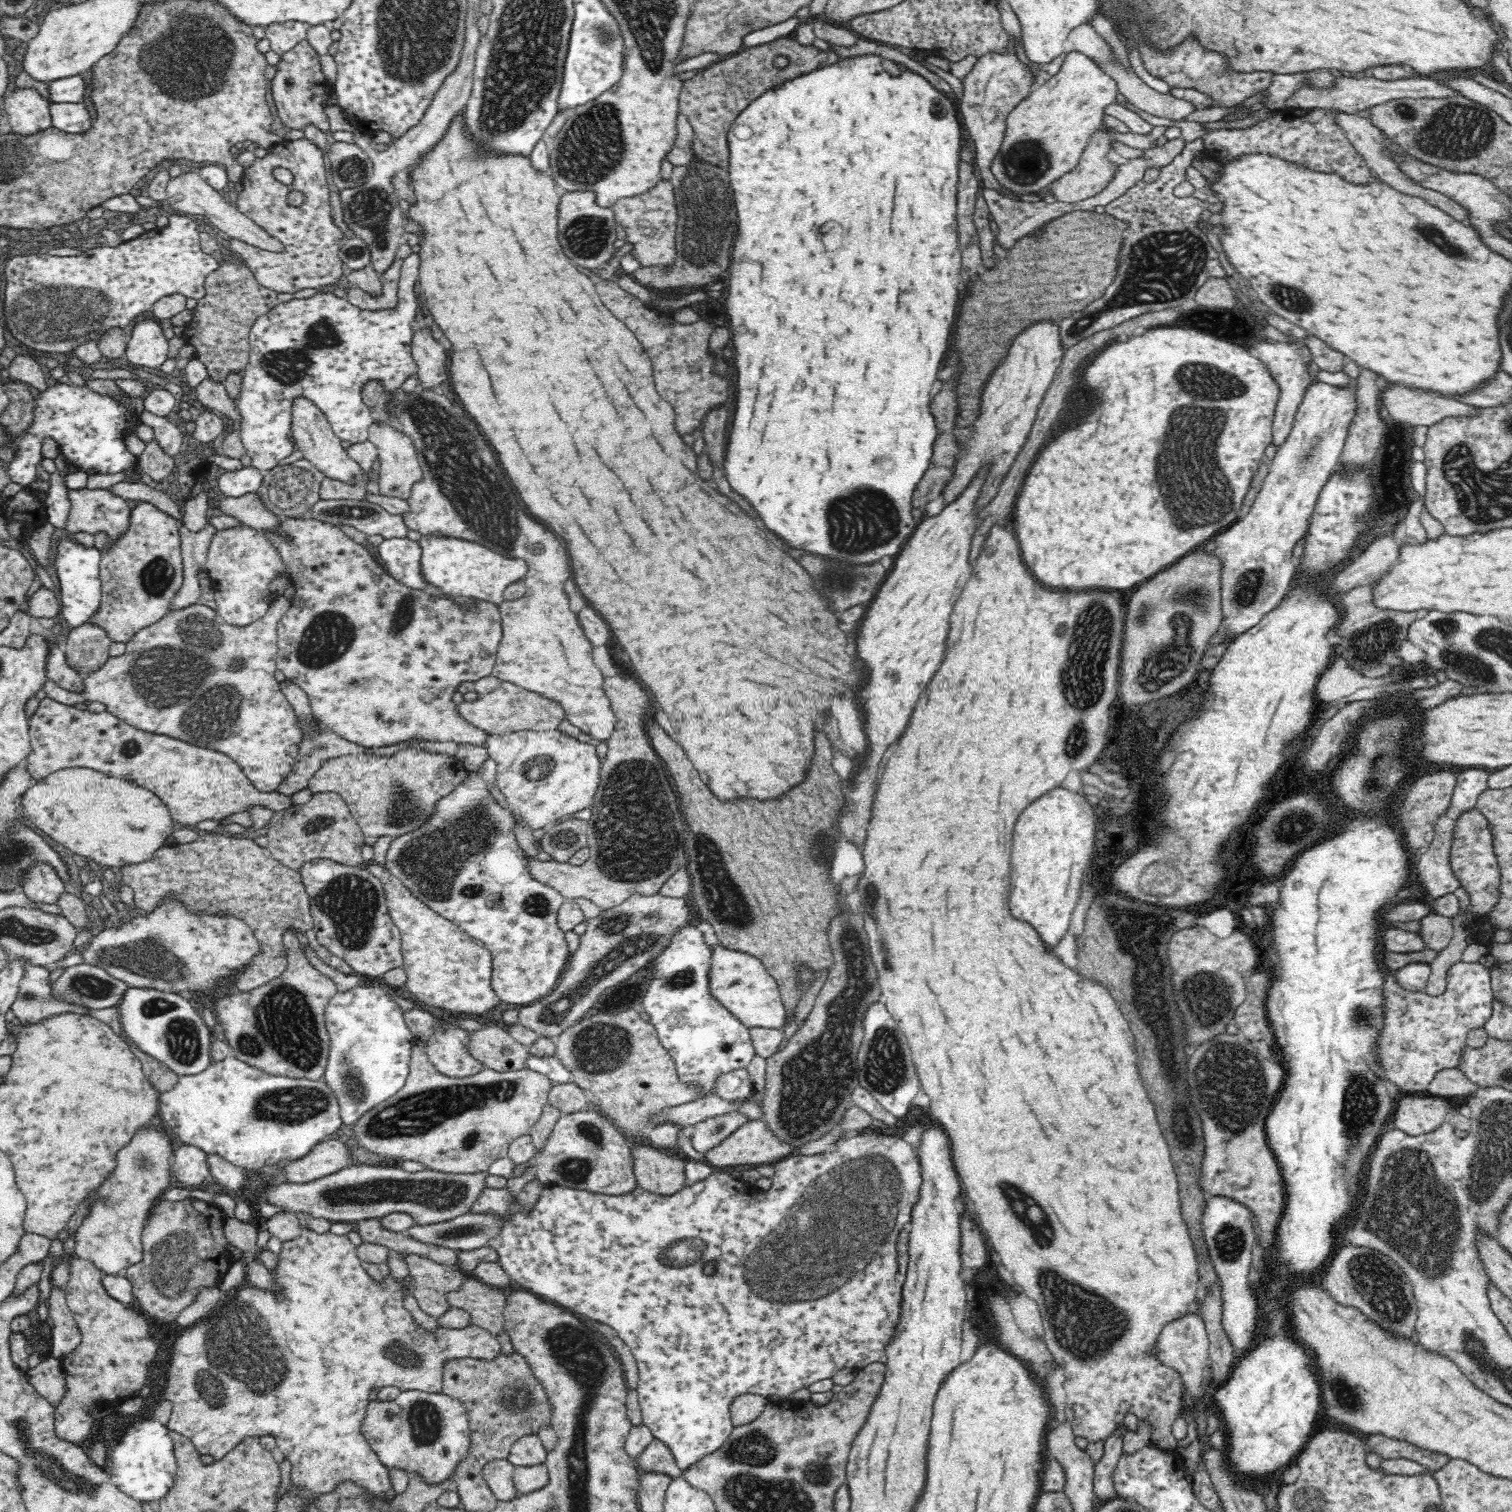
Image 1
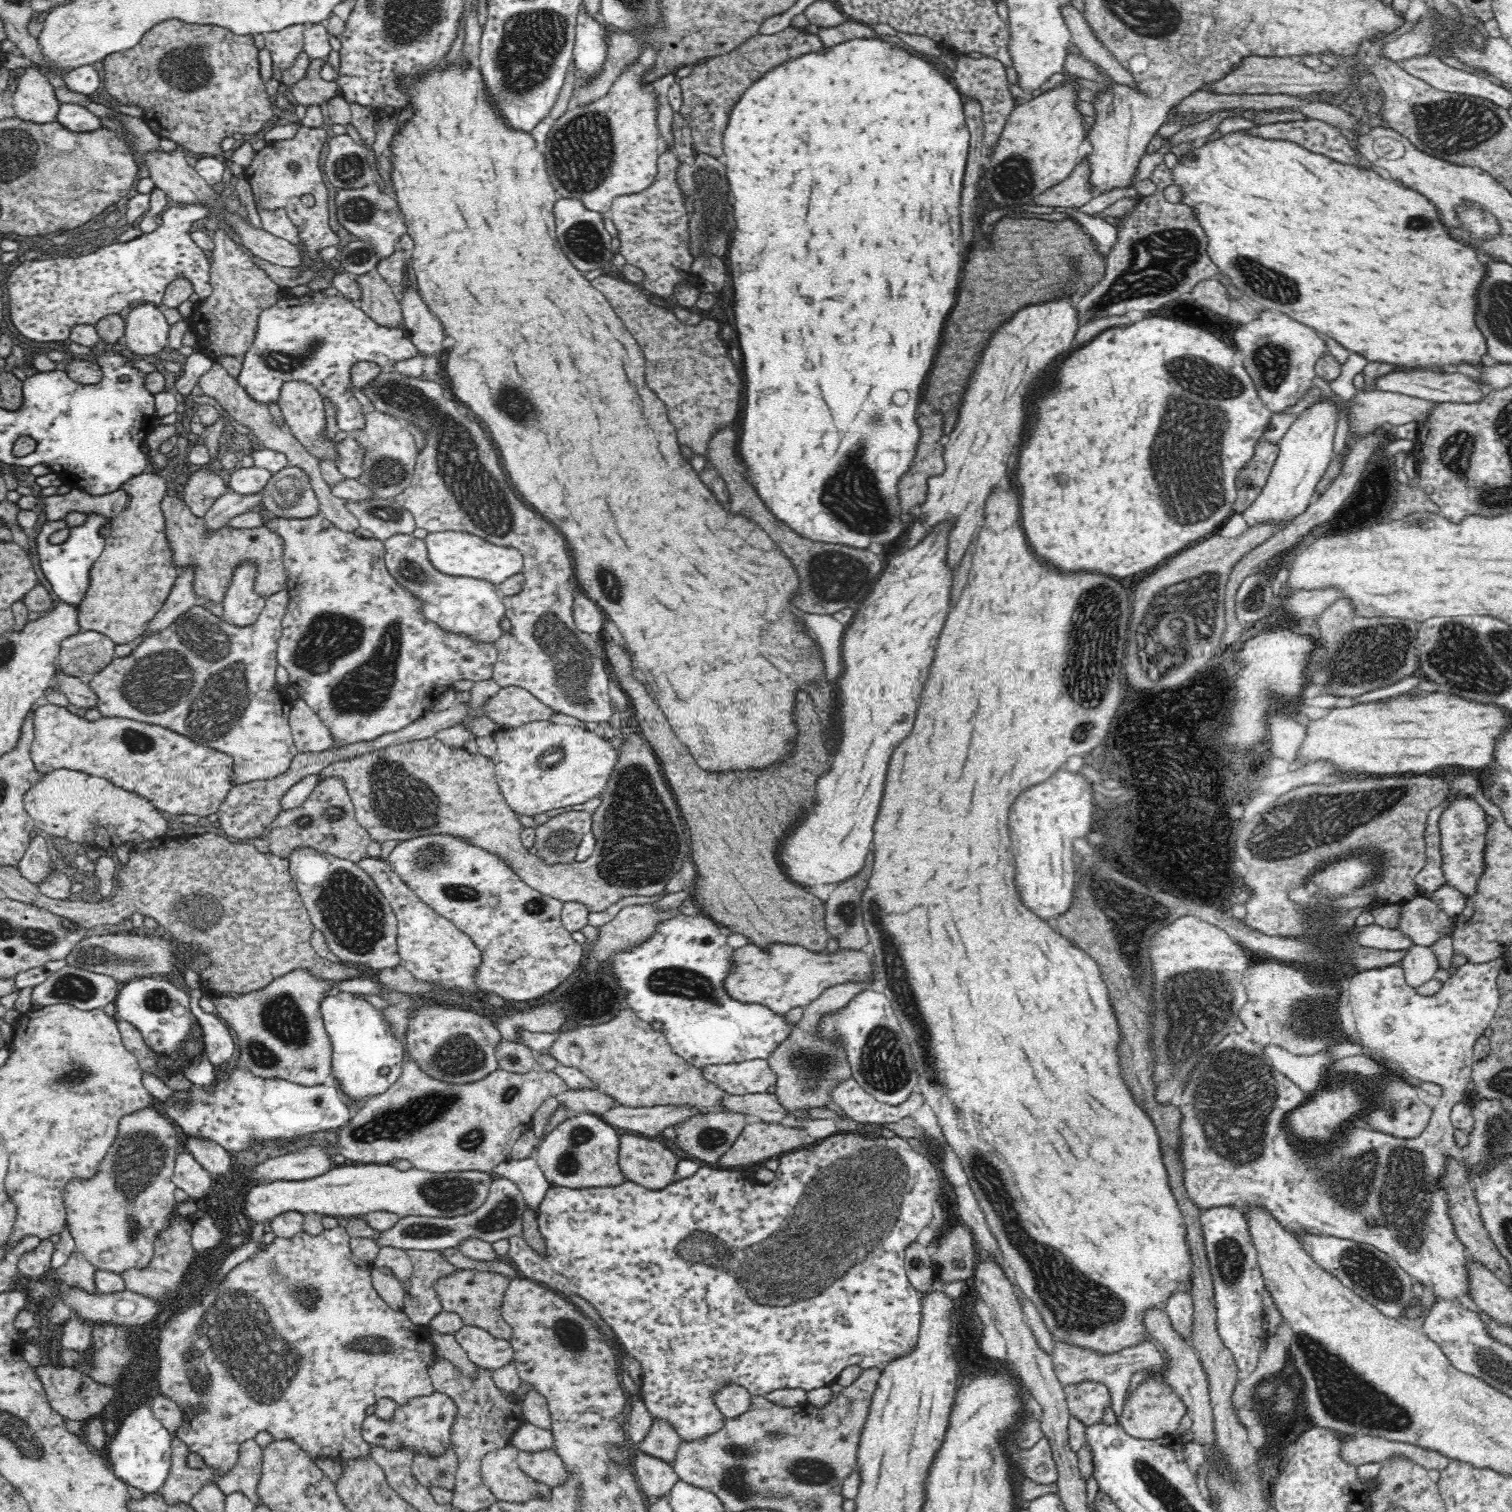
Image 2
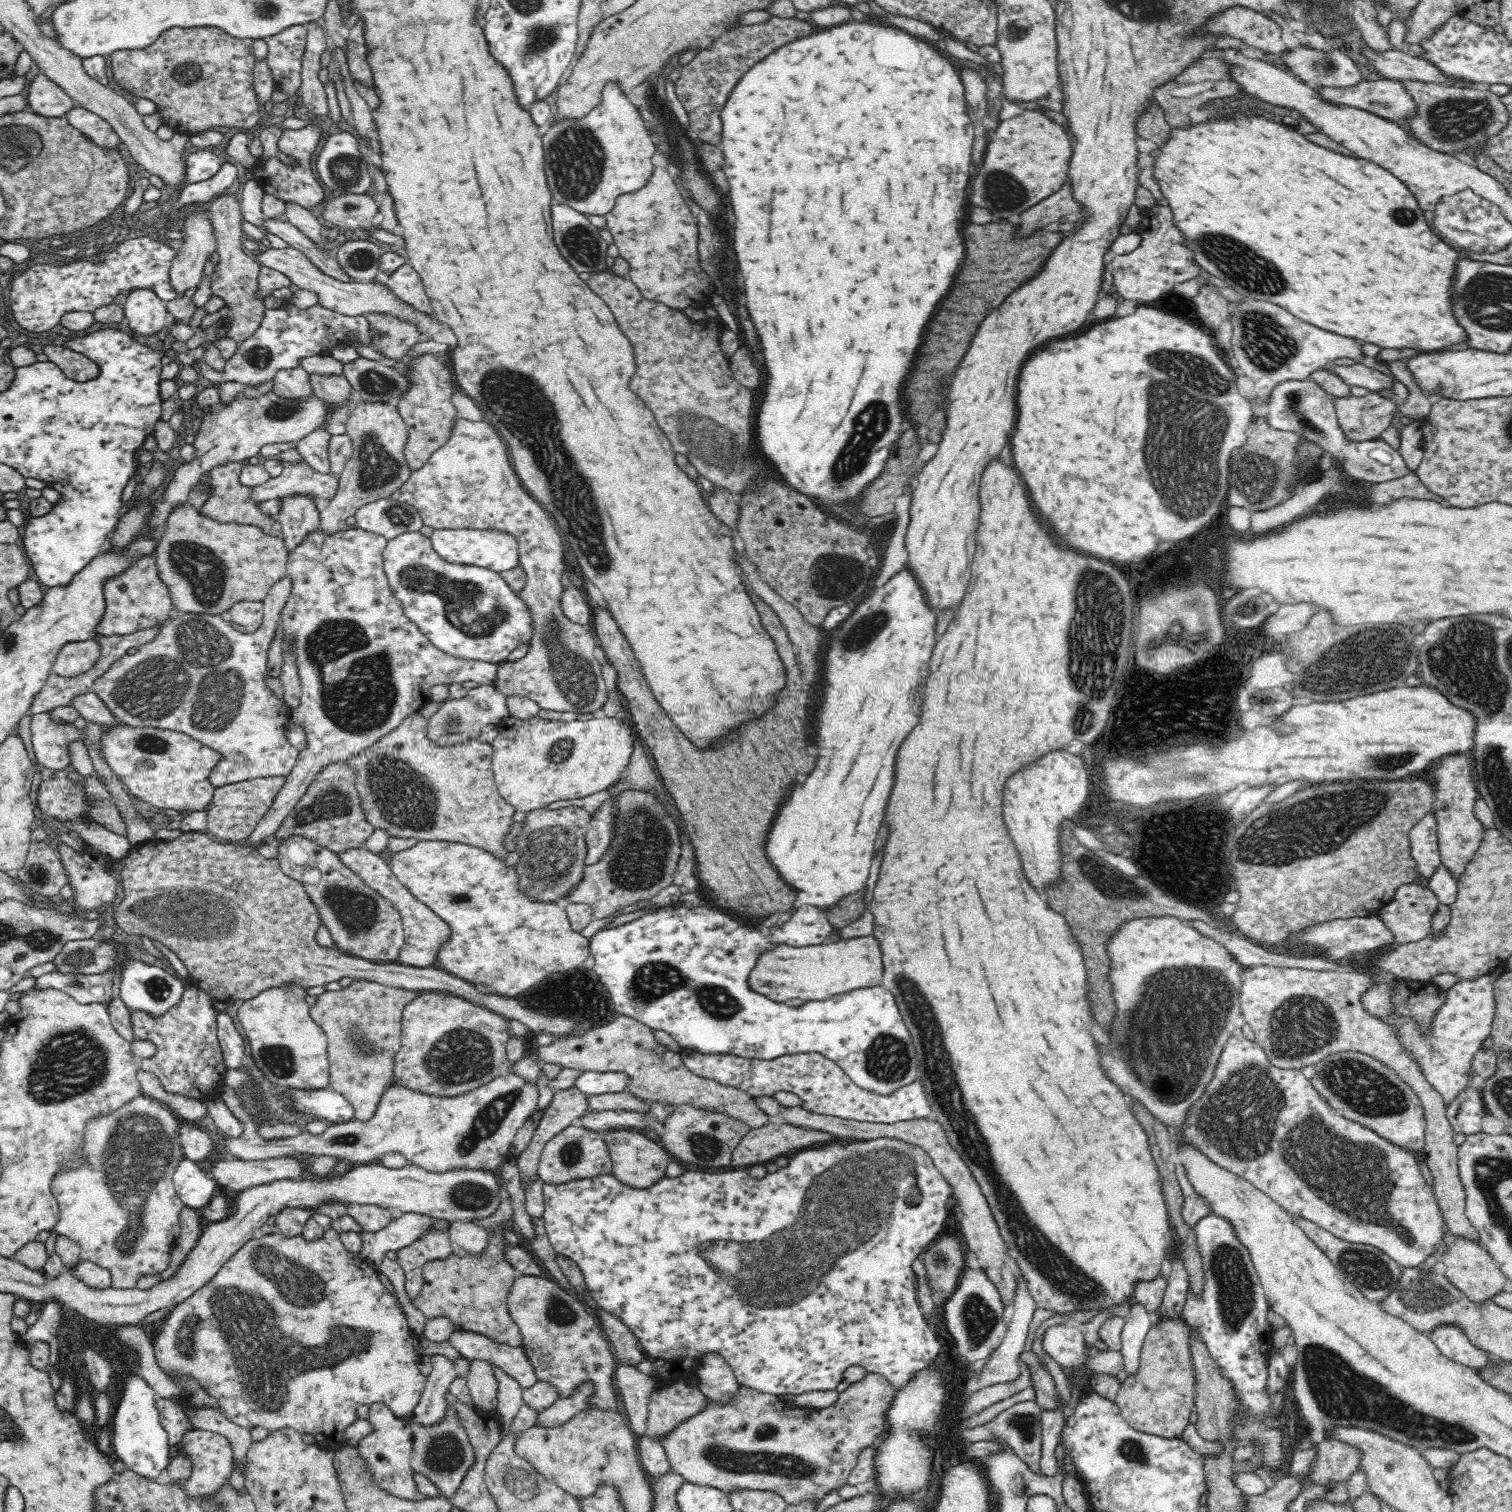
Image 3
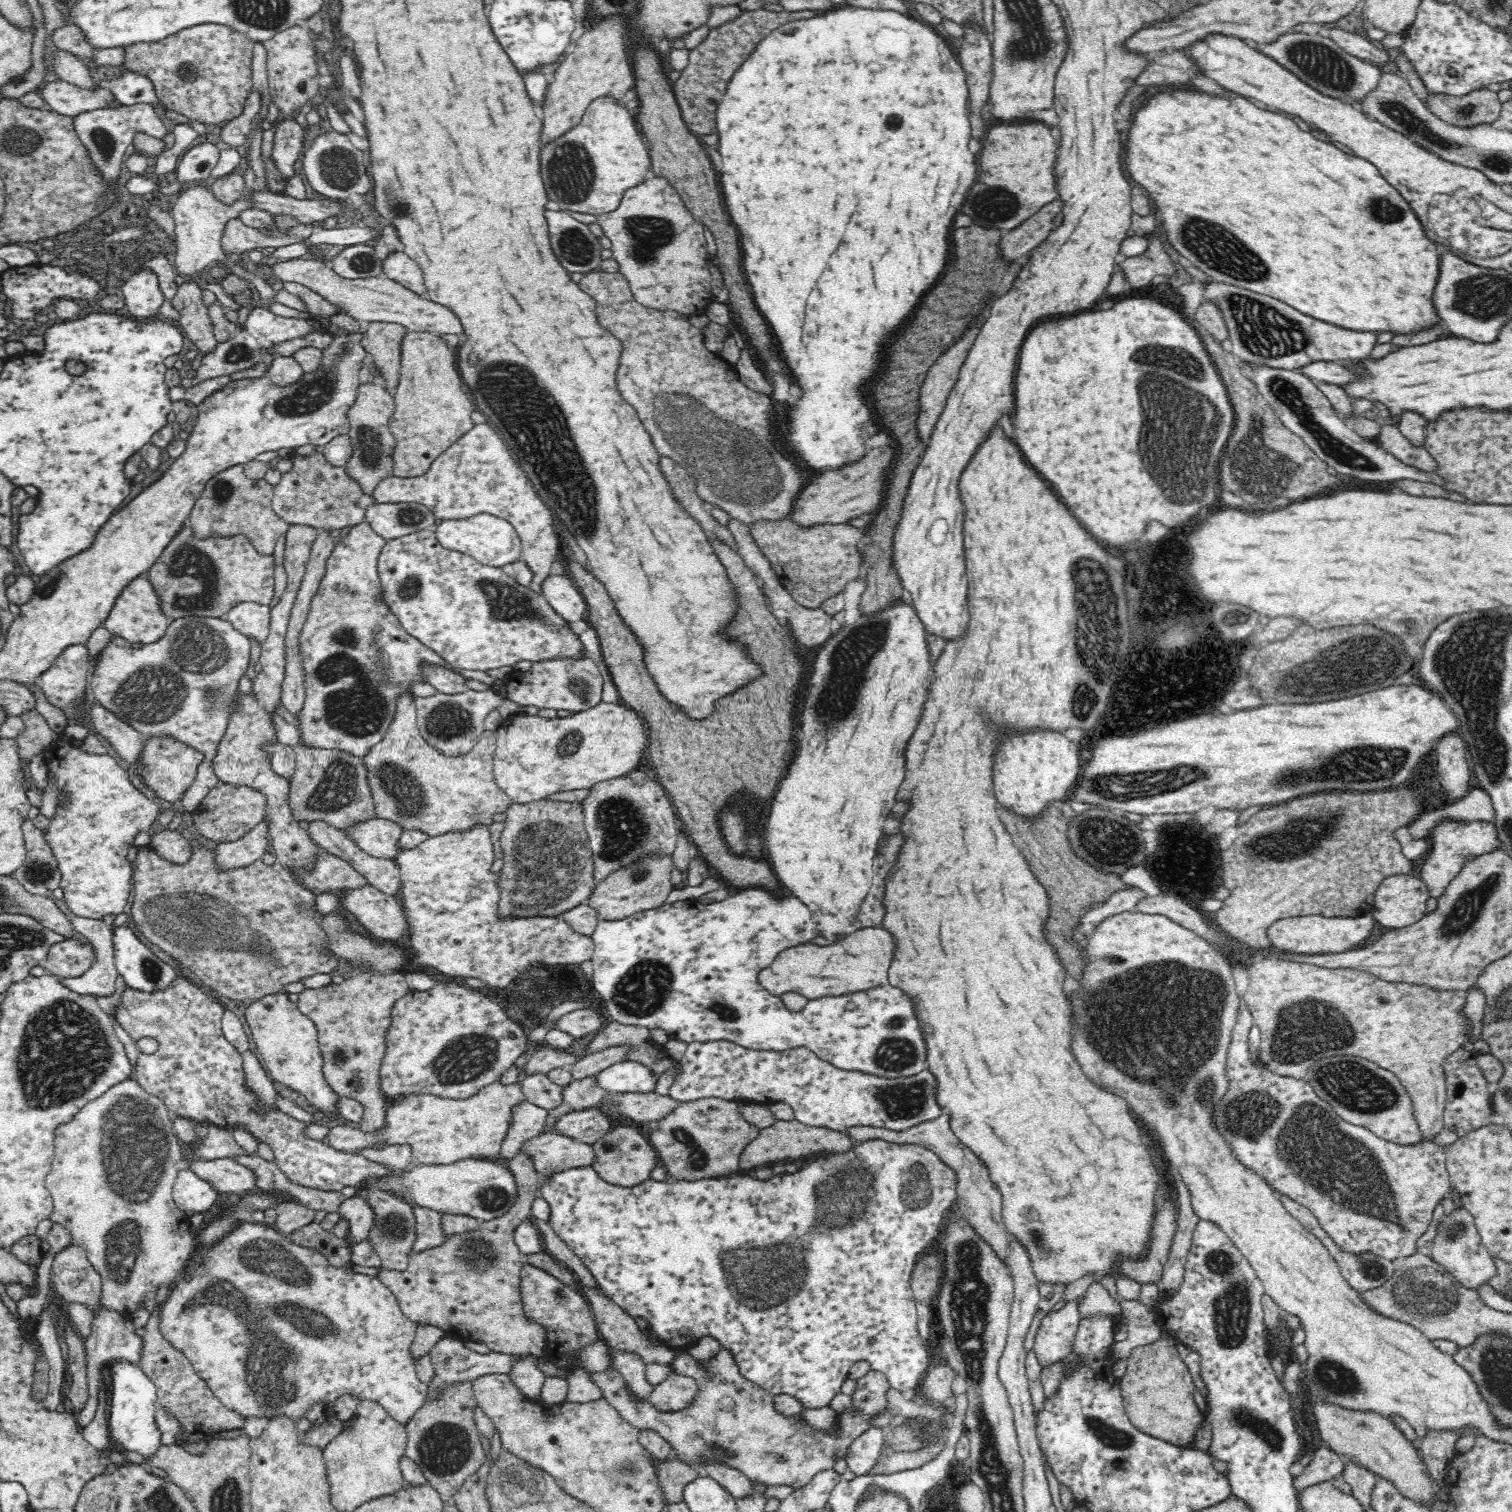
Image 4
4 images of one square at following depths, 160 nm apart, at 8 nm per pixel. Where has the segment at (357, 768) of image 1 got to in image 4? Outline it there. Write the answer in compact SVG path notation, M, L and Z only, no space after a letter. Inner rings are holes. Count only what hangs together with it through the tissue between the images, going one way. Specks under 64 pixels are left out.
M406 690L396 698L396 714L383 739L362 758L368 769L368 783L376 805L376 817L400 824L402 829L423 830L429 836L472 829L475 825L490 827L494 814L504 813L511 806L511 798L498 787L494 775L494 754L497 734L485 730L474 749L460 757L448 757L436 751L419 733L415 699ZM668 856L644 857L633 865L621 868L606 880L598 881L596 890L586 900L586 904L597 910L599 920L615 921L634 913L662 906L669 894L674 890L671 882L673 859Z

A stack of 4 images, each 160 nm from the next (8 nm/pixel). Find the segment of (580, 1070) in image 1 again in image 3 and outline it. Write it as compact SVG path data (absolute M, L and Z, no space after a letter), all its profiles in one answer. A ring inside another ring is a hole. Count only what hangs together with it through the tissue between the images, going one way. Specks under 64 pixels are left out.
M618 1015L607 1026L588 1030L584 1036L560 1036L552 1044L536 1046L540 1065L554 1063L564 1069L594 1072L625 1072L631 1079L627 1090L642 1100L658 1100L668 1104L693 1104L700 1108L719 1110L733 1116L752 1129L766 1126L769 1114L756 1104L755 1097L747 1092L702 1078L684 1064L680 1053L666 1048L654 1039L654 1030L630 1017Z

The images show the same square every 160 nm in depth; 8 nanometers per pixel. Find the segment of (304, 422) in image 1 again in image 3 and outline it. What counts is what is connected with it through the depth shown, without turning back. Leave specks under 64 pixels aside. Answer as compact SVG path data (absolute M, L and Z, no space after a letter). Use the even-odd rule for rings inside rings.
M300 365L278 370L272 381L272 390L282 398L302 399L313 392L309 373Z

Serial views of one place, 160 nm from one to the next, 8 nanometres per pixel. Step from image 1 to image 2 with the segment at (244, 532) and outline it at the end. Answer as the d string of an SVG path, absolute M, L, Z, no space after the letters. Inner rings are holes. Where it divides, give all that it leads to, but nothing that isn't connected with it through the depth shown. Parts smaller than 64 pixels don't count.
M246 563L235 570L223 600L224 616L232 625L248 626L260 616L265 599L254 592L256 567Z

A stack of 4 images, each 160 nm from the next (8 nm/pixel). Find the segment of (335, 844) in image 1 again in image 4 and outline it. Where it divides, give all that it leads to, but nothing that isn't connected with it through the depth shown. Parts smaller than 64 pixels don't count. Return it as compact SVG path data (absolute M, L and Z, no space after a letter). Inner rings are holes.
M298 727L298 732L300 732L300 739L298 740L298 745L294 746L295 751L296 751L296 769L294 772L294 775L289 779L289 784L290 784L290 795L289 795L289 805L292 808L292 815L293 818L302 826L304 826L304 823L310 823L313 821L324 821L326 823L328 823L328 825L330 825L330 827L335 827L336 829L346 829L347 827L350 827L351 825L354 825L355 823L358 823L359 821L366 821L372 818L376 817L376 805L374 804L374 799L372 796L372 787L370 787L370 783L368 783L368 769L366 769L366 764L364 763L364 761L362 761L362 758L357 758L354 756L351 756L350 754L347 754L346 752L342 751L342 750L334 750L334 749L328 749L328 750L324 750L324 749L318 749L316 747L310 747L310 745L306 745L305 742L303 742L303 738L301 738L301 730L299 730Z

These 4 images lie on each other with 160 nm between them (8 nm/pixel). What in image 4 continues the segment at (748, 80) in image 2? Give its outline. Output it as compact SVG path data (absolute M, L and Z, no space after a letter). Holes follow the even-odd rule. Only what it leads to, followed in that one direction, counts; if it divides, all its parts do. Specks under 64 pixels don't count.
M743 10L732 20L710 29L705 39L698 46L689 50L688 67L672 84L675 97L681 108L681 116L689 130L700 135L716 132L715 110L718 108L718 102L722 100L732 74L749 58L748 56L752 54L756 44L766 34L778 28L780 24L800 20L800 18L812 18L812 16L813 12L805 11Z

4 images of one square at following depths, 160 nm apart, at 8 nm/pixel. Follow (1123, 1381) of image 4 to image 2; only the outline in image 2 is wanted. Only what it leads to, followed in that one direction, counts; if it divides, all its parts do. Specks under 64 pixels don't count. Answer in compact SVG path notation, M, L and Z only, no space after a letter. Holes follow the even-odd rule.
M1146 1372L1142 1382L1132 1392L1126 1394L1120 1414L1120 1423L1124 1430L1134 1438L1162 1438L1173 1436L1178 1430L1180 1420L1187 1413L1187 1408L1178 1396L1175 1388L1170 1386L1162 1372Z

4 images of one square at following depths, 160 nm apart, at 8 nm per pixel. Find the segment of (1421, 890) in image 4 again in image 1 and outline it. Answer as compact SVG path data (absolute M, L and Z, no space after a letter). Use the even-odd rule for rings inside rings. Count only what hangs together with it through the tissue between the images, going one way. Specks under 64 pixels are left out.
M1432 910L1419 920L1418 935L1422 937L1424 946L1435 951L1441 951L1453 937L1450 918Z

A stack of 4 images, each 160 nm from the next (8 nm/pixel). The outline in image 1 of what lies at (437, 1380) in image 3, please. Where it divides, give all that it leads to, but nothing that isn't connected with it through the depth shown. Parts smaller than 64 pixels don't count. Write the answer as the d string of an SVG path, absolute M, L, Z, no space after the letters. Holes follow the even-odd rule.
M404 1391L391 1401L369 1402L361 1433L387 1468L403 1468L438 1484L452 1478L456 1464L468 1454L468 1415L464 1405L442 1392Z

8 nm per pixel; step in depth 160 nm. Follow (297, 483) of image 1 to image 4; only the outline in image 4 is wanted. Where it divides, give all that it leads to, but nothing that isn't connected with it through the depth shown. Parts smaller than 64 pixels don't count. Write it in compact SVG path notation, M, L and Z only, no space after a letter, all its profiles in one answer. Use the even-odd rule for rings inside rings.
M291 525L286 533L283 565L287 572L287 587L276 606L271 608L269 635L261 644L259 656L259 662L263 667L252 680L251 692L234 694L234 708L230 710L224 736L218 742L217 754L212 760L212 771L222 784L248 786L264 795L266 803L264 822L268 826L276 860L290 869L294 866L310 868L308 862L314 860L319 846L309 837L304 826L293 818L292 808L289 805L289 780L280 777L272 770L272 755L266 751L266 746L278 743L273 718L278 715L277 709L282 705L286 664L285 636L288 632L287 626L292 606L304 578L309 554L316 542L318 530L311 526Z

